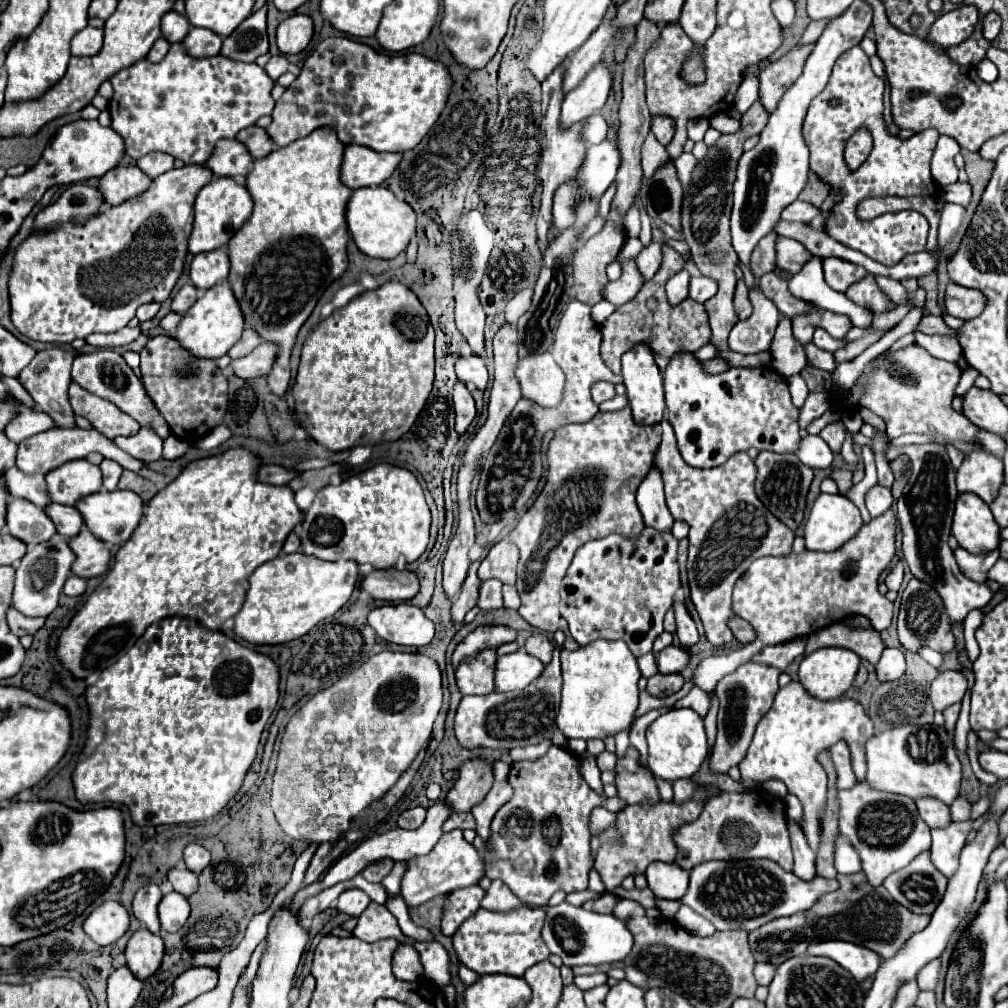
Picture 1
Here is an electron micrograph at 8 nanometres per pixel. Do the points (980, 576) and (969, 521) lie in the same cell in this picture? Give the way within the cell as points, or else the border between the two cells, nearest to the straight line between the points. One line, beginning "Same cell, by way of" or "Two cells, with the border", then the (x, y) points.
Two cells, with the border (959, 545), (962, 546), (962, 548), (965, 548), (968, 552), (977, 555), (985, 554), (989, 551), (999, 549)

